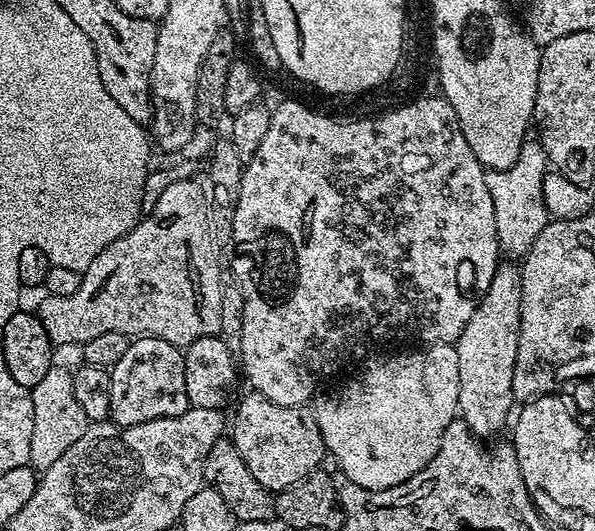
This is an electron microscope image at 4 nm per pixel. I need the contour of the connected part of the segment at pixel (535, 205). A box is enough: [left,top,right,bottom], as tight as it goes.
[486,138,549,258]

